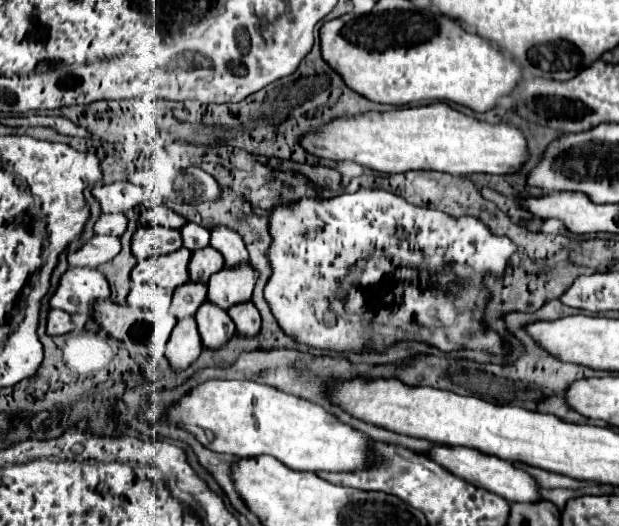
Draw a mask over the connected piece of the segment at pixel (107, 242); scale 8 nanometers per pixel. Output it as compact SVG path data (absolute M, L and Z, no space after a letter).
M94 236L82 248L68 254L70 266L98 268L100 264L112 260L120 252L120 238L116 236Z

